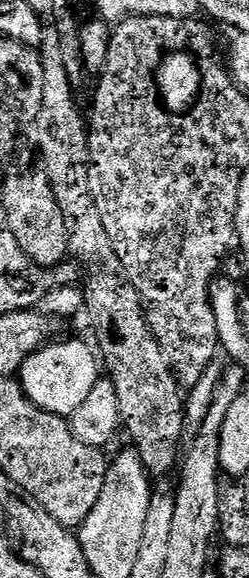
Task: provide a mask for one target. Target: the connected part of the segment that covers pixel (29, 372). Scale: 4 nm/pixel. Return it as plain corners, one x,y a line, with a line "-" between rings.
53,341
43,346
35,354
25,360
24,366
18,375
18,381
24,388
24,395
38,408
51,414
70,416
90,396
90,388
98,380
98,358
93,347
84,342

